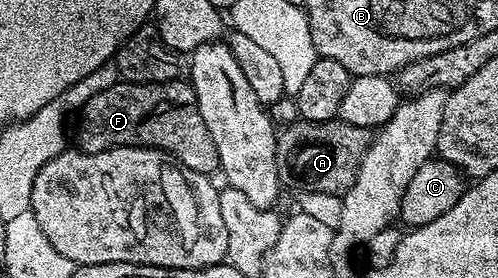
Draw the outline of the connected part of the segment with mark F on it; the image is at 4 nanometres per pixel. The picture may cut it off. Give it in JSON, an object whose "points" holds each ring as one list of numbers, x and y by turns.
{"points":[[183,78,167,79,165,83,117,81,112,87,102,89,96,96,90,97,79,109,78,117,80,132,76,135,75,146,85,155,102,153,111,147,158,147,183,167,189,167,203,175,212,177,220,171,220,158,214,137,210,137,210,129,206,129,206,121,202,121,191,82]]}

